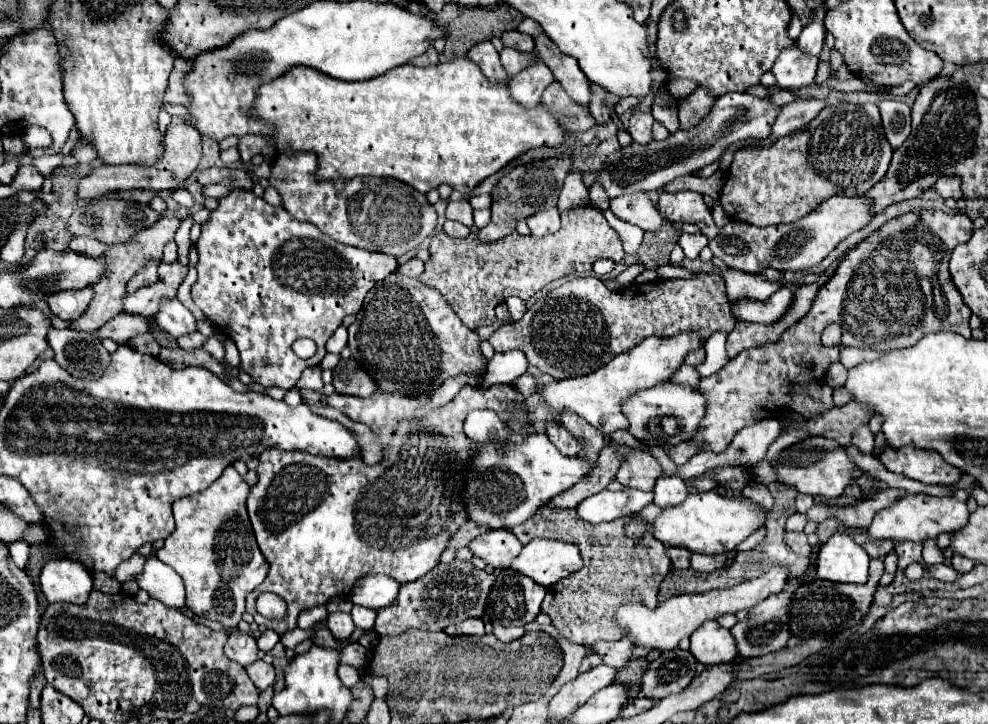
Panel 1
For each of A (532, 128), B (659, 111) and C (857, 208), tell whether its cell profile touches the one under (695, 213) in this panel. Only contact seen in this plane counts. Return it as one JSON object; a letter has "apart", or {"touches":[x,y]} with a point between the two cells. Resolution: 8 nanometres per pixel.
{"A":"apart","B":"apart","C":{"touches":[716,236]}}

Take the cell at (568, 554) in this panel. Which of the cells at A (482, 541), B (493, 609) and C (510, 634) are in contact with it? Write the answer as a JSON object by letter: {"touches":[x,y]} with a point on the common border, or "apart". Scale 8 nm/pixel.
{"A":{"touches":[515,557]},"B":{"touches":[528,577]},"C":"apart"}

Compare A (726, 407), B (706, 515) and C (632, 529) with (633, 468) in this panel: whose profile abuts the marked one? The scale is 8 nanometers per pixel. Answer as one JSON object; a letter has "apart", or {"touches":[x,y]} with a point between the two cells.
{"A":"apart","B":"apart","C":"apart"}

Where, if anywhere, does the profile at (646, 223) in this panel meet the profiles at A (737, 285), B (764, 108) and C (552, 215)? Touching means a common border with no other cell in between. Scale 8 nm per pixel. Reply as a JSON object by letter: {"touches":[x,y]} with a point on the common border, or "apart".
{"A":"apart","B":{"touches":[629,193]},"C":"apart"}

